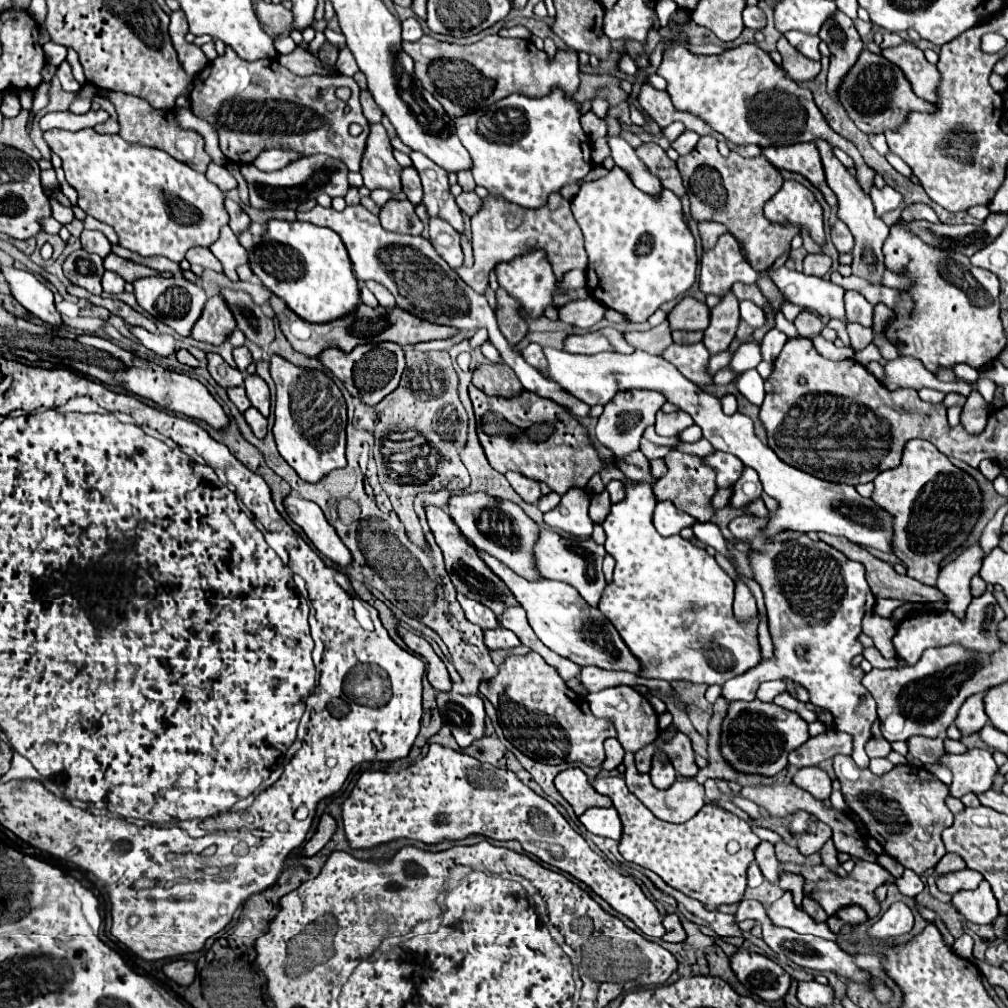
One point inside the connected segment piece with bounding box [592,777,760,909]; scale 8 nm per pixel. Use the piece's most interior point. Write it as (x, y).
(706, 857)

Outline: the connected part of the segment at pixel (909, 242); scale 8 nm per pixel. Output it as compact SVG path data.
M900 225L890 227L884 257L888 269L908 269L914 279L912 289L902 293L902 301L894 307L896 325L886 331L892 343L904 343L902 355L920 359L932 373L940 367L950 369L954 363L968 363L980 369L998 357L1006 347L1006 337L998 301L1000 281L994 273L970 265L962 253L924 245Z

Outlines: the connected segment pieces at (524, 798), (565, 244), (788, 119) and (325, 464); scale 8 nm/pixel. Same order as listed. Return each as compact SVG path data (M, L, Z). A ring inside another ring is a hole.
M432 743L428 755L408 769L362 773L350 797L342 803L342 819L350 845L362 849L392 839L436 843L474 833L496 841L518 839L522 847L528 847L528 855L536 855L546 865L584 881L614 911L632 919L644 935L660 939L666 933L658 909L642 889L594 853L548 799L526 787L516 773L480 763L466 753Z
M554 193L548 199L548 205L540 209L526 209L520 205L512 205L508 201L500 201L500 197L488 195L484 199L482 209L472 217L472 245L474 245L474 267L460 267L456 273L476 291L484 293L488 289L490 269L498 261L510 261L514 255L526 253L528 249L544 249L548 253L548 261L552 271L558 277L570 269L586 269L588 255L584 249L584 237L572 211L568 209L570 201L566 201L560 193Z
M676 33L674 47L676 51L666 51L666 69L658 69L658 75L666 79L666 91L678 111L696 115L736 145L752 143L758 147L776 147L822 137L856 161L856 179L864 193L870 193L876 171L862 161L852 141L830 129L816 107L812 93L792 81L758 45L742 43L722 55L696 55L688 49L684 35Z
M278 355L270 359L270 375L276 383L274 437L280 455L308 483L346 467L346 403L334 379L320 369L296 367Z

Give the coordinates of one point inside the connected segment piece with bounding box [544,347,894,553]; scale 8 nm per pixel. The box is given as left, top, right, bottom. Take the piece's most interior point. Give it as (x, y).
(807, 503)

